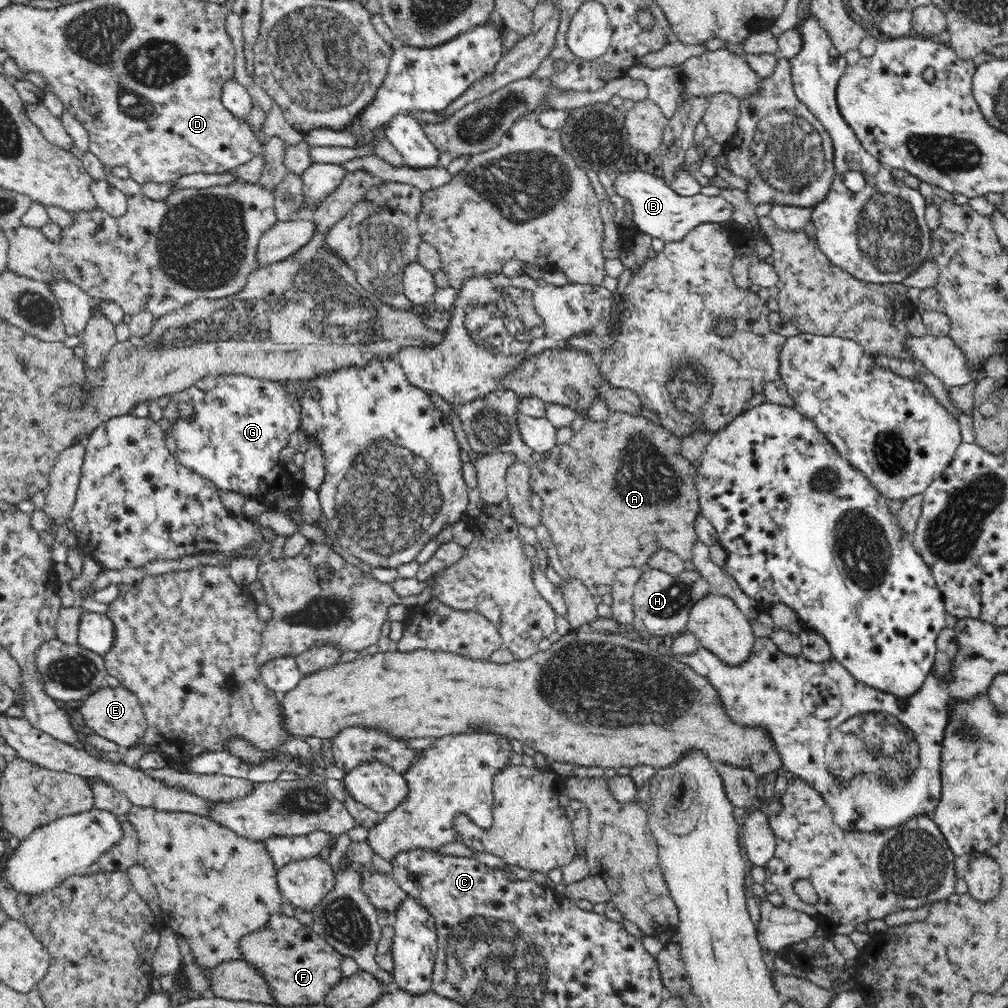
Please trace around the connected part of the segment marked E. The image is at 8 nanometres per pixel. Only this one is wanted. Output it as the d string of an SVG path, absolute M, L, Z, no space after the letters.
M122 685L116 688L102 686L90 696L82 700L80 706L85 726L90 727L101 739L112 740L121 752L138 746L139 740L144 736L147 729L147 720L137 696L124 689Z

